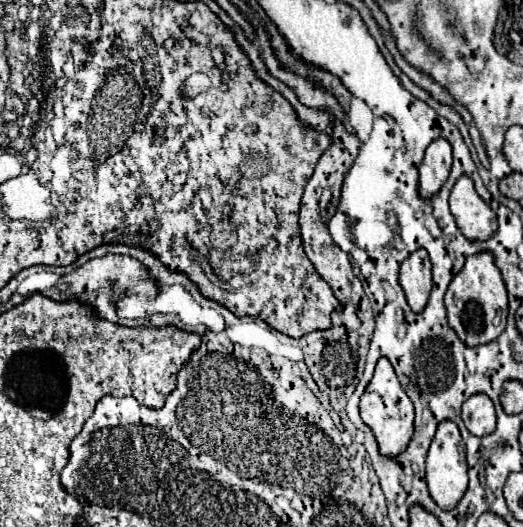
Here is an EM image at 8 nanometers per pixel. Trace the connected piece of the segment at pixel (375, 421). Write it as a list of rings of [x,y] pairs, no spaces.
[[[381,358],[377,362],[373,380],[365,388],[359,408],[361,408],[359,412],[361,412],[363,422],[373,430],[373,434],[377,438],[379,454],[385,456],[385,458],[401,456],[407,450],[407,446],[409,446],[409,442],[413,438],[413,430],[415,430],[415,426],[413,426],[413,402],[409,400],[409,396],[401,388],[389,360]]]

